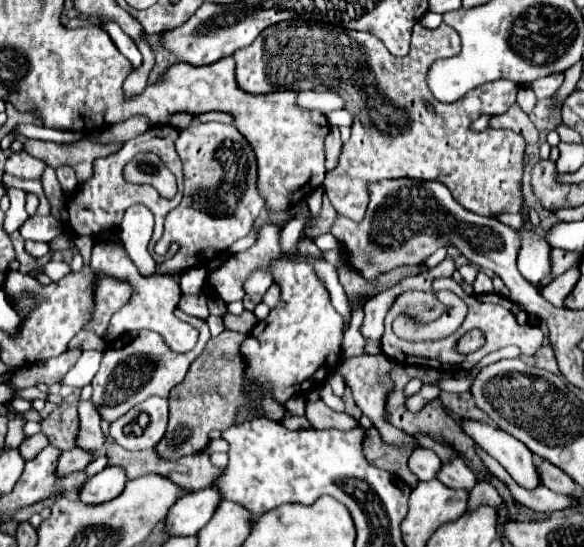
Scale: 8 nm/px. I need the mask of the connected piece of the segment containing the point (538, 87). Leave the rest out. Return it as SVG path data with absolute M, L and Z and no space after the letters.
M548 74L544 78L538 78L534 84L530 84L530 88L534 90L536 98L542 100L542 98L550 98L564 82L564 74Z

